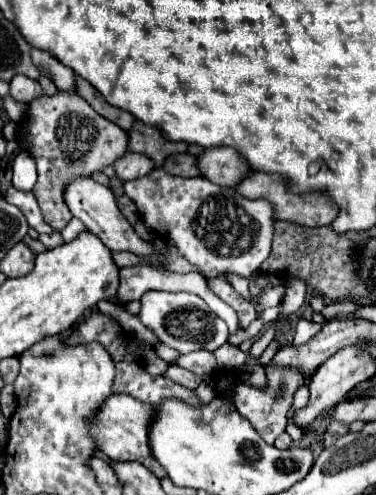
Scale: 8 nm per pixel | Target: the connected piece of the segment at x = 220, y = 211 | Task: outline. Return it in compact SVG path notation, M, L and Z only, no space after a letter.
M158 168L148 172L142 178L130 180L124 184L126 196L136 204L138 216L146 222L154 232L168 238L178 252L182 252L206 278L214 278L220 274L238 274L238 276L252 276L260 270L260 264L268 258L274 234L274 210L270 202L250 200L242 194L236 194L236 188L222 188L212 184L208 178L182 178L166 174Z

